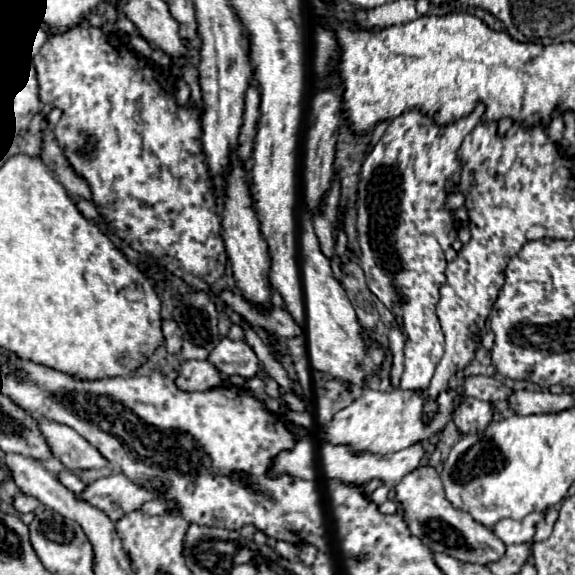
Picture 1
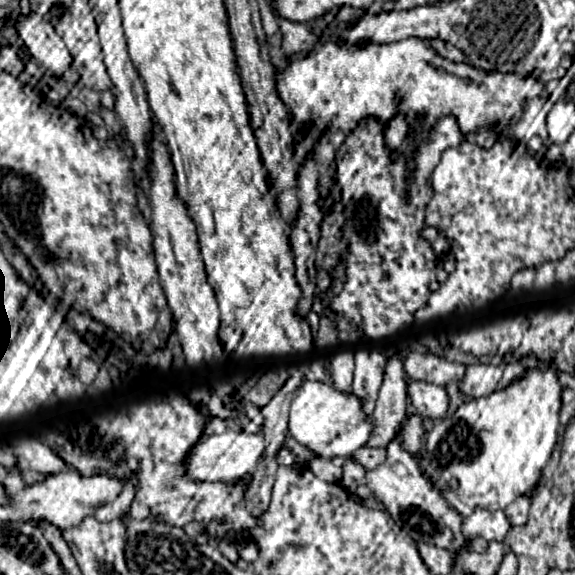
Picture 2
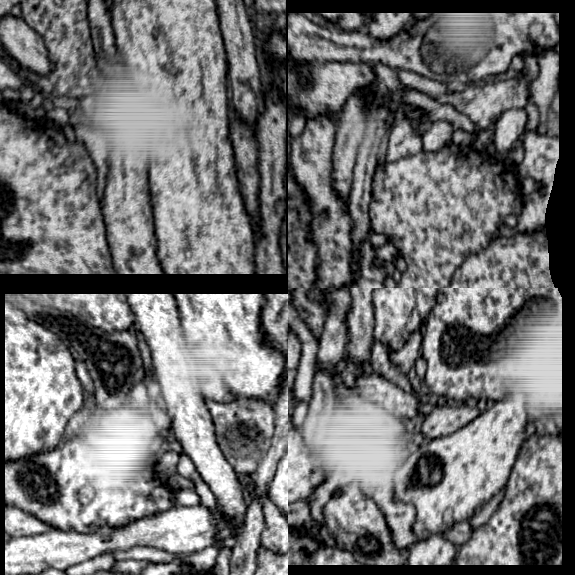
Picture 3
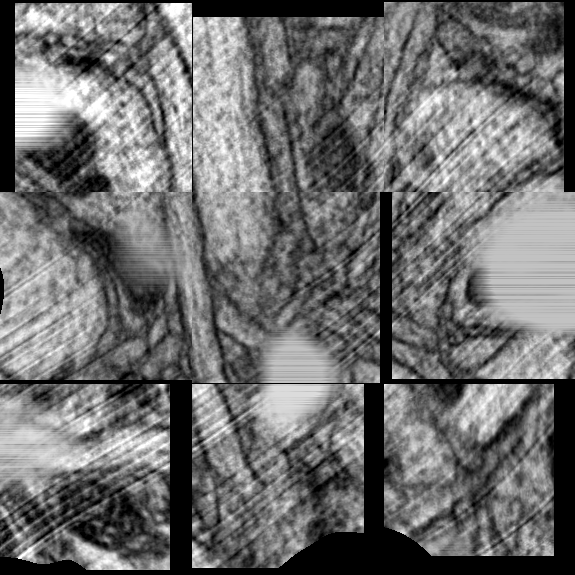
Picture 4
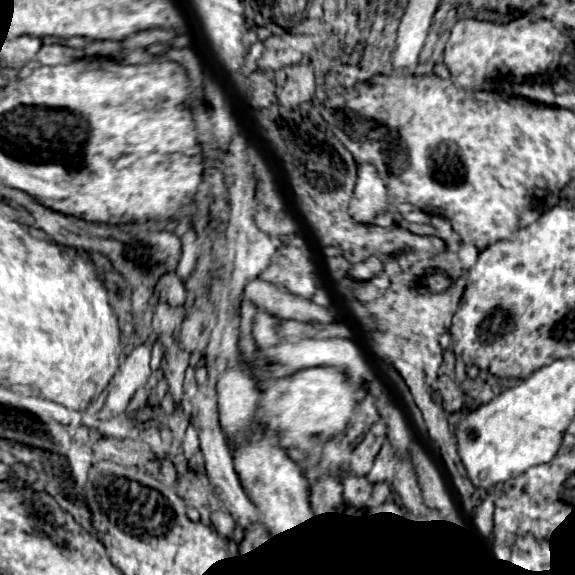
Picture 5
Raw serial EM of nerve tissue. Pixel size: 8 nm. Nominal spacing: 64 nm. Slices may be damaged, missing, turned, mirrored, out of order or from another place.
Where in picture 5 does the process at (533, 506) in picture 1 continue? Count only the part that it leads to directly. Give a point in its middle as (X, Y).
(521, 428)

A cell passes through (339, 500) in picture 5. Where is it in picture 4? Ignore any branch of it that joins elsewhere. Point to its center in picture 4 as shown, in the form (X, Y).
(270, 464)

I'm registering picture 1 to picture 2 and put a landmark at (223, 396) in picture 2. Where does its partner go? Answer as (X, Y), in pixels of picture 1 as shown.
(297, 410)

